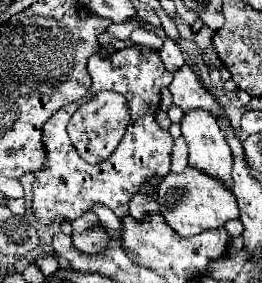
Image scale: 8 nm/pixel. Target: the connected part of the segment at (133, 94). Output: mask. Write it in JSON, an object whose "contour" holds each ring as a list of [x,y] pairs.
{"contour":[[[130,45],[108,57],[92,55],[88,59],[88,73],[92,77],[90,95],[96,95],[100,89],[112,89],[116,93],[122,93],[130,105],[132,121],[111,156],[111,161],[107,159],[100,165],[88,165],[70,145],[66,125],[76,111],[76,103],[58,109],[44,123],[42,145],[46,151],[46,163],[40,171],[34,173],[32,183],[32,211],[42,225],[52,225],[58,219],[74,221],[82,213],[90,211],[94,205],[106,205],[116,213],[116,217],[124,219],[128,215],[128,203],[132,195],[140,189],[146,189],[146,183],[150,181],[154,183],[154,187],[158,187],[162,179],[170,173],[170,153],[174,139],[168,131],[158,127],[154,117],[160,105],[160,91],[170,85],[172,73],[166,71],[158,51],[146,45]]]}

